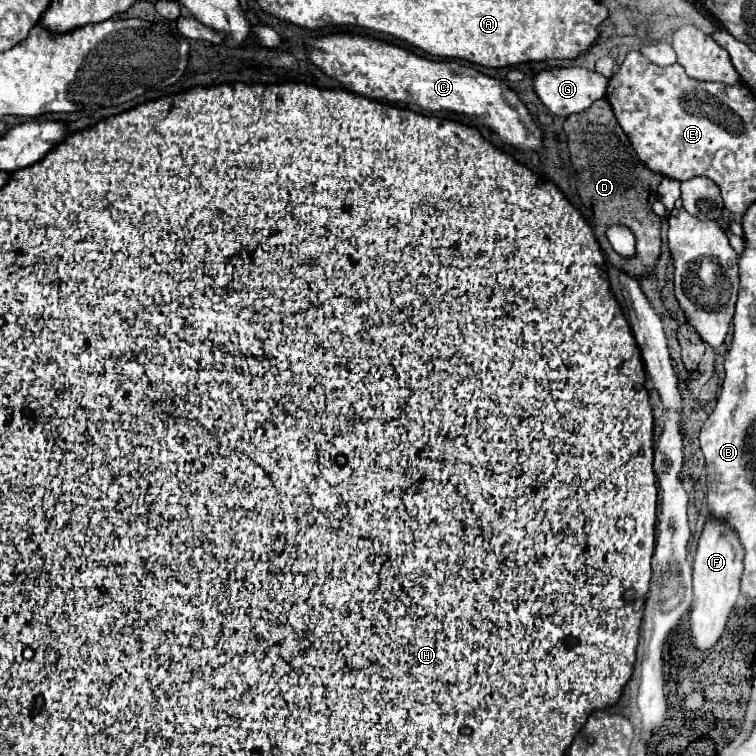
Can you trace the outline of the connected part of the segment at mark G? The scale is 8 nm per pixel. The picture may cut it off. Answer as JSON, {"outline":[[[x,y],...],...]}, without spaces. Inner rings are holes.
{"outline":[[[578,66],[544,70],[534,80],[534,90],[538,92],[540,100],[544,102],[544,106],[548,110],[552,110],[558,116],[570,116],[570,114],[576,114],[576,112],[582,112],[582,110],[590,108],[596,100],[606,96],[606,88],[608,88],[608,78],[606,76]]]}

